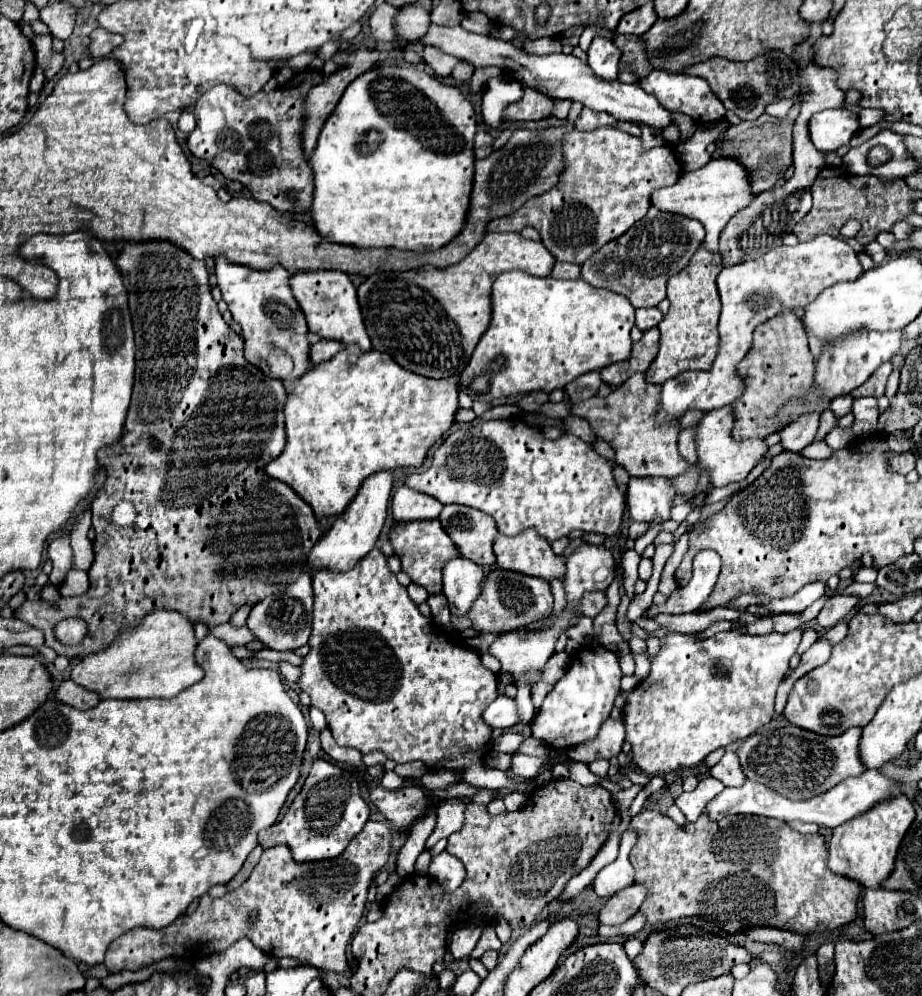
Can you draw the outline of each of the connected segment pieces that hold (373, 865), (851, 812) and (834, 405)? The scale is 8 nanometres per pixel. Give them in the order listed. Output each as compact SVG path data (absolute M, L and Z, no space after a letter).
M368 821L364 829L350 841L346 851L338 855L336 859L330 859L326 865L298 865L292 859L292 853L280 845L266 849L258 861L258 865L252 869L250 877L234 891L222 895L222 897L210 897L208 893L200 897L200 905L192 915L180 915L174 923L162 929L148 929L148 927L136 927L118 937L106 951L106 969L110 973L128 969L138 971L142 967L148 967L156 961L162 961L166 957L176 959L198 959L202 953L222 953L236 941L248 937L260 951L264 951L268 957L292 957L300 961L302 965L312 965L326 971L340 971L344 973L348 969L346 963L346 947L352 939L352 933L364 913L366 899L368 899L368 887L372 877L386 865L390 855L390 827L380 821Z
M866 769L866 773L858 775L858 777L848 777L844 781L840 781L838 785L834 785L832 789L806 799L806 801L792 801L788 797L782 797L778 793L774 793L772 789L768 789L766 785L758 783L758 781L746 781L742 787L726 787L720 795L714 797L714 801L710 801L706 805L706 813L712 819L724 817L724 815L738 815L738 813L748 813L748 815L764 815L764 817L774 817L780 821L802 821L802 823L818 823L824 827L836 827L842 825L844 821L864 813L866 809L874 807L878 801L898 795L900 789L896 787L896 783L888 777L884 777L878 769Z
M842 395L842 397L836 397L832 403L830 403L830 409L836 413L836 417L842 417L846 415L850 409L852 409L852 397L850 395Z

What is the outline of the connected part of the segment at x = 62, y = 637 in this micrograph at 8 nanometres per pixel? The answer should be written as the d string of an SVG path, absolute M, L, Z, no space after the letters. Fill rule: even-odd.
M78 617L62 619L54 627L54 635L56 635L56 639L62 645L78 645L78 643L82 643L82 639L86 637L86 633L88 633L86 621L84 619L78 619Z

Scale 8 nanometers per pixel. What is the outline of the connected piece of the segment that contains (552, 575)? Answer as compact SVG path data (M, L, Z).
M528 527L514 537L498 533L494 539L496 565L502 569L514 569L546 581L560 579L566 573L564 557L558 557L550 543L538 535L536 529Z

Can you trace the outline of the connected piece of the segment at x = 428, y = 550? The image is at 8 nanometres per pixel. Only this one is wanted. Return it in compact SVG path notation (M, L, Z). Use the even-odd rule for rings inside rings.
M412 521L410 525L394 525L390 531L390 541L394 545L394 553L402 561L402 571L406 571L416 585L422 585L428 589L430 595L442 591L442 565L458 555L458 549L454 549L454 543L442 529L440 521Z

